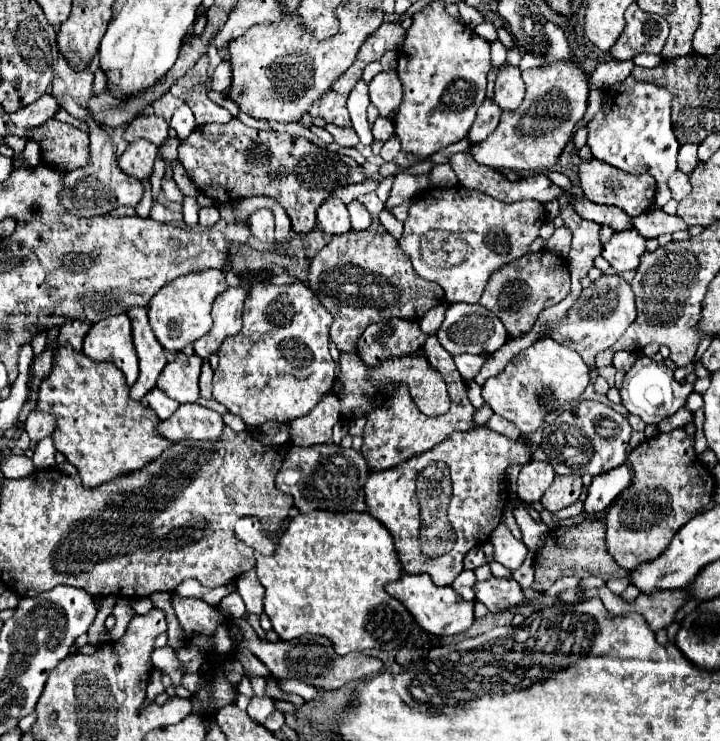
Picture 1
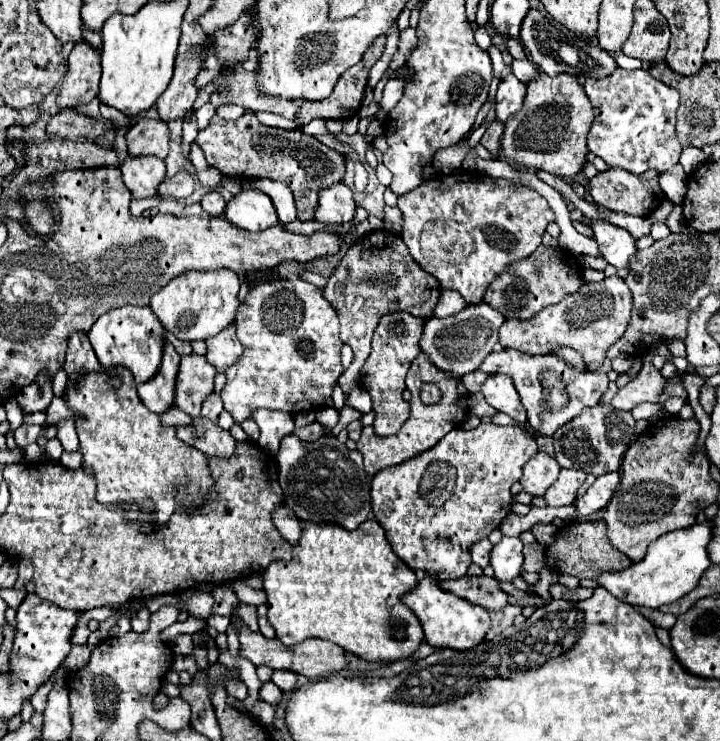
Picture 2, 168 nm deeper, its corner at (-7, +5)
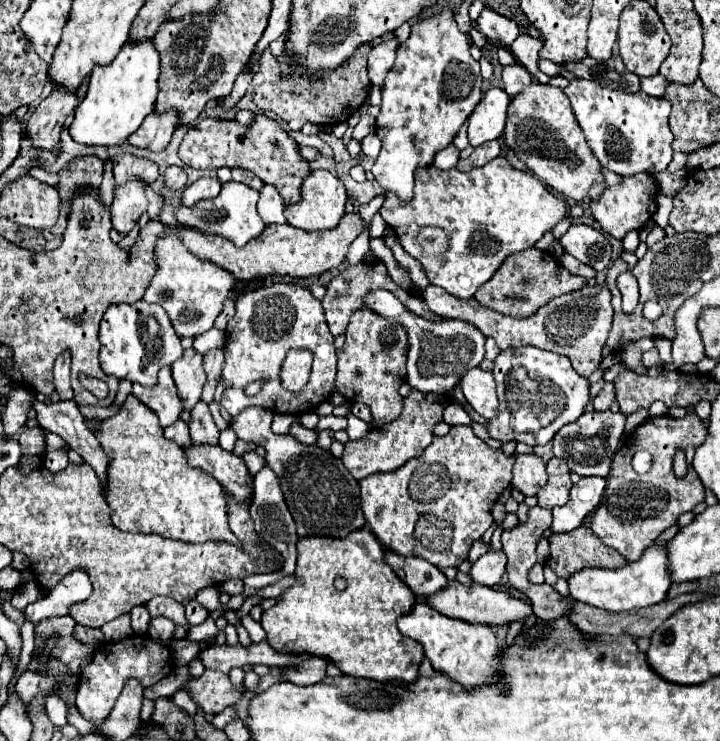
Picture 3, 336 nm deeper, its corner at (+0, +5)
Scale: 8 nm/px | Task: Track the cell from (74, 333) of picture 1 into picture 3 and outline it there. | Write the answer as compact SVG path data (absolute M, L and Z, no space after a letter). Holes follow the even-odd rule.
M64 351L56 363L54 363L54 383L56 391L62 401L72 399L72 387L70 387L70 351Z

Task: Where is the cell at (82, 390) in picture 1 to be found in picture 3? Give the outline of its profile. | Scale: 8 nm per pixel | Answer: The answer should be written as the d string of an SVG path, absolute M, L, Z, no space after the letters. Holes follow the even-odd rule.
M132 393L120 411L104 419L94 433L110 457L104 491L106 503L112 509L114 527L128 533L156 533L186 543L220 539L240 545L228 527L222 485L202 469L188 465L180 445L164 437L158 415Z

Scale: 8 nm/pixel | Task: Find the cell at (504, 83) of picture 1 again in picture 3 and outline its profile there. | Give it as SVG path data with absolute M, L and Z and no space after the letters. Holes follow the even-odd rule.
M492 87L486 91L478 109L468 119L468 139L472 147L478 147L490 139L498 139L502 135L506 123L506 107L510 97L504 89Z

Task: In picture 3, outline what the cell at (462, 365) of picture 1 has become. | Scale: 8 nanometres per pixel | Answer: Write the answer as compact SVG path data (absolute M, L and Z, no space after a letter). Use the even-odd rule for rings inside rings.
M514 347L514 349L506 349L496 357L496 365L492 369L494 377L496 377L496 385L498 385L498 395L500 395L500 413L498 417L494 417L492 421L488 421L488 431L490 437L500 439L500 441L522 441L526 445L546 445L548 441L552 441L552 437L570 421L578 419L586 405L590 403L590 381L586 377L580 377L574 369L570 359L558 355L558 353L550 353L550 351L542 351L542 349L534 349L534 347ZM508 383L512 383L512 403L506 403L506 393L508 393Z

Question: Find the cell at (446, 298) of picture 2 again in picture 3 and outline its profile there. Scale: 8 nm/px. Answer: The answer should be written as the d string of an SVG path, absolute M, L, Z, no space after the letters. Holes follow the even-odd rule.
M428 285L422 291L422 297L432 313L436 313L440 317L450 317L450 319L464 319L464 321L478 325L478 329L486 337L492 337L500 349L532 345L538 349L566 355L572 361L572 367L582 377L590 377L598 369L598 365L602 361L604 343L608 339L608 333L612 327L612 317L614 317L612 293L606 285L584 285L582 289L578 289L574 293L560 295L526 319L506 317L498 311L492 311L492 309L480 305L476 299L458 299L436 285Z

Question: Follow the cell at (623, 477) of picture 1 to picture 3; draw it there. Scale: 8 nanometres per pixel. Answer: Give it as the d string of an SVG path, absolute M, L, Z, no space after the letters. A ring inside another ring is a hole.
M582 477L570 491L570 501L564 507L552 511L554 521L550 529L556 533L568 533L580 527L584 517L600 505L604 487L606 487L604 477L586 477L586 479Z

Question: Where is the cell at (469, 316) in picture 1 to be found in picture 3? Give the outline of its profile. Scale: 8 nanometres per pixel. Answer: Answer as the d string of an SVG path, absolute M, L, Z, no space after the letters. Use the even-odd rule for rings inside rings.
M374 291L366 295L366 307L396 319L400 325L404 325L410 341L410 353L408 353L408 375L406 381L410 387L422 391L422 393L448 393L460 377L476 367L484 359L484 341L486 337L476 325L470 325L462 319L438 319L430 321L420 315L414 315L408 311L390 291Z

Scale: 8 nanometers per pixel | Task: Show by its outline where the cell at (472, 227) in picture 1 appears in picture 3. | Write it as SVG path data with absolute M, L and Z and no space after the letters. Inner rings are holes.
M496 157L484 167L472 169L468 173L460 173L458 169L440 171L432 165L418 169L414 199L406 205L400 205L394 193L386 193L380 215L396 231L402 247L422 263L430 283L446 289L454 297L470 299L478 287L494 275L508 255L534 247L534 243L546 231L552 231L556 223L566 217L566 205L534 175L514 169L506 157Z

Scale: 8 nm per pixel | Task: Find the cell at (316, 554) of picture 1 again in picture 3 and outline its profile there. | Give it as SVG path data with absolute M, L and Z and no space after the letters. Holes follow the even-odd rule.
M362 527L342 539L334 537L302 537L298 541L298 561L294 583L276 601L274 607L262 613L262 627L268 643L280 653L308 653L328 657L344 675L366 677L374 681L414 681L418 677L418 665L424 657L422 645L410 637L404 637L396 627L398 613L406 613L414 605L416 597L410 587L386 565L384 549L376 541L370 529ZM342 577L346 589L336 589L334 581Z

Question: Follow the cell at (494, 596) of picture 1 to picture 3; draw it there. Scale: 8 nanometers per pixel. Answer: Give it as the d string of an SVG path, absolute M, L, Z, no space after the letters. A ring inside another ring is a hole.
M390 549L386 551L386 561L394 569L394 573L414 591L416 597L428 597L448 587L446 575L418 557L402 557Z

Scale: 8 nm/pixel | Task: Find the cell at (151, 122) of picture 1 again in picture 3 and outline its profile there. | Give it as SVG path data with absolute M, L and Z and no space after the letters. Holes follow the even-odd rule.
M120 153L114 157L114 177L116 177L116 187L134 177L142 177L142 181L152 183L158 177L158 165L146 157Z

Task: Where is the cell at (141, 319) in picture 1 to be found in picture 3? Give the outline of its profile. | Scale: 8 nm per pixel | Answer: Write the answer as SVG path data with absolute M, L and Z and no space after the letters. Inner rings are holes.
M168 365L160 369L156 385L142 387L136 383L132 393L136 395L136 399L140 399L146 407L150 407L160 417L162 427L174 423L182 411L182 399L176 393L176 385L172 381L172 373Z

